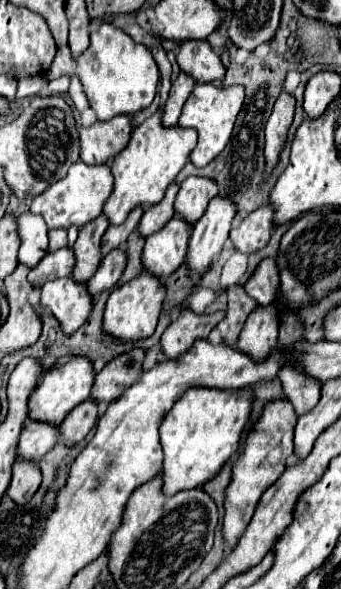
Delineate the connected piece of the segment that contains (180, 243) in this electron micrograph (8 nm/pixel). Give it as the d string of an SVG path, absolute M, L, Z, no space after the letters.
M174 217L162 231L152 233L144 245L142 267L154 277L170 277L186 259L190 229L184 219Z

